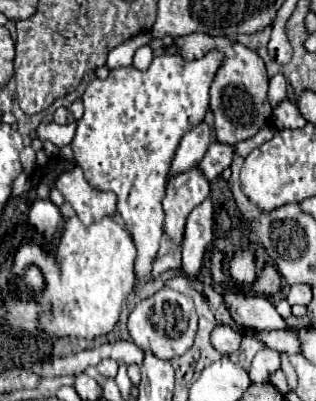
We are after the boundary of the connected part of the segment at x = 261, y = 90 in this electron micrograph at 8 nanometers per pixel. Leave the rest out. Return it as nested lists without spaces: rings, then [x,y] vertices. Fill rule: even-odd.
[[[191,33],[175,39],[181,55],[183,53],[207,53],[211,49],[219,49],[225,53],[225,63],[221,71],[217,71],[215,81],[211,85],[211,111],[215,117],[215,137],[219,143],[237,143],[237,137],[253,137],[261,127],[269,123],[271,103],[267,99],[269,77],[265,73],[265,63],[257,57],[255,51],[231,43],[227,39],[209,37],[205,33]]]

